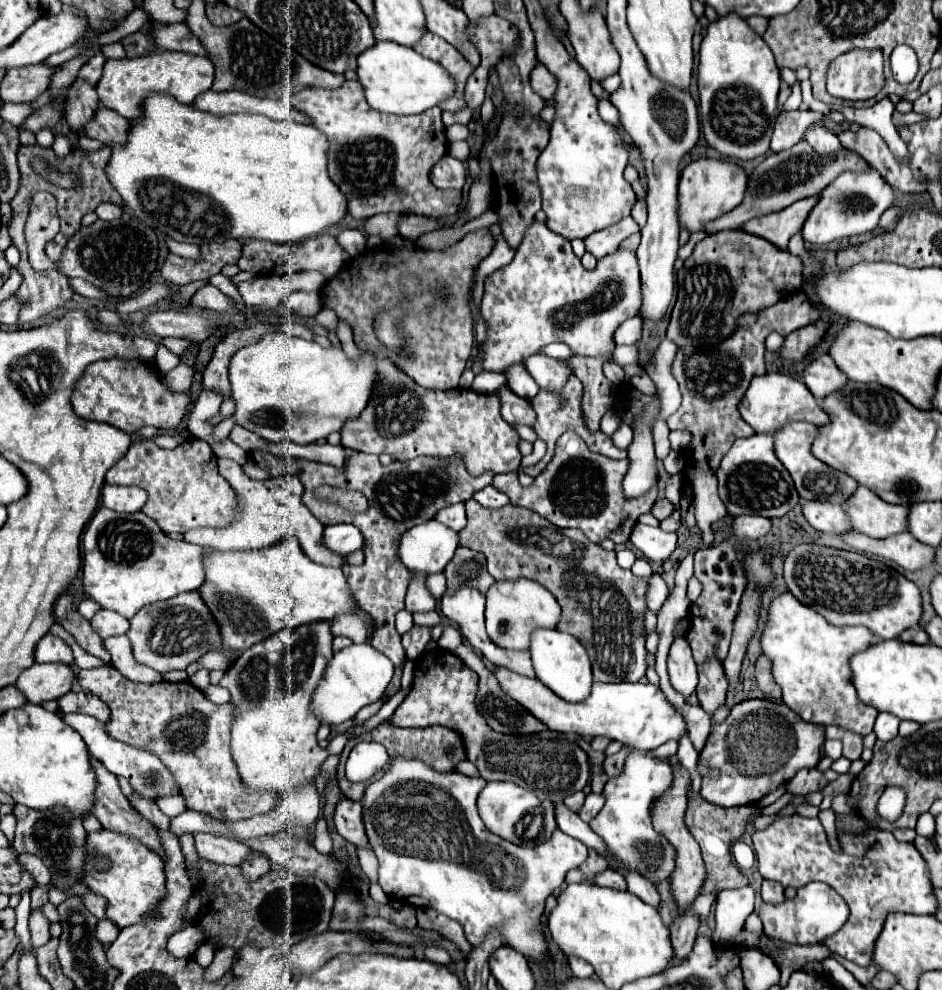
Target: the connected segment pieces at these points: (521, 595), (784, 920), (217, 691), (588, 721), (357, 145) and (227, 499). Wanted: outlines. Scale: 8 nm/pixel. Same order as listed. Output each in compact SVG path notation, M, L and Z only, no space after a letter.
M525 578L521 580L503 580L495 582L487 592L487 634L489 640L505 650L529 650L531 646L531 634L539 628L551 628L555 630L561 620L561 606L557 604L555 596L545 590L537 582L529 582Z
M809 882L797 888L797 896L785 898L785 902L779 904L763 902L759 912L765 936L787 944L799 944L799 946L821 944L831 934L841 930L841 926L847 922L847 916L849 916L849 908L845 900L831 886L823 882Z
M207 686L203 690L203 694L205 694L205 698L209 698L215 704L225 704L229 700L229 692L225 688L217 688L217 686Z
M495 668L495 676L501 682L501 688L517 700L521 706L525 706L535 718L545 722L549 730L555 732L575 732L579 736L605 736L611 740L617 740L629 748L637 750L655 750L661 744L669 740L679 740L687 734L687 722L685 716L665 698L665 694L653 686L653 684L593 684L593 694L581 702L571 704L561 700L557 694L553 694L545 684L539 680L531 680L513 672L507 672L503 668Z
M347 80L337 90L323 88L303 88L291 96L291 104L305 112L313 126L319 128L329 138L329 176L341 188L349 202L349 214L357 220L371 218L383 212L401 212L401 214L421 214L429 218L453 216L459 212L463 194L457 190L439 190L431 184L431 168L447 154L447 136L445 124L441 122L441 108L427 110L419 116L393 116L381 114L369 108L365 100L365 90L361 82Z
M191 438L175 450L159 448L151 440L139 440L107 472L105 482L145 488L149 500L143 506L143 512L153 518L165 534L185 534L187 530L199 526L225 528L233 524L239 508L235 490L217 472L217 456L211 446L199 438Z

